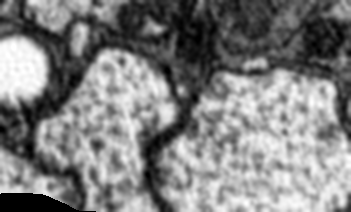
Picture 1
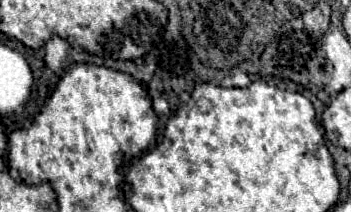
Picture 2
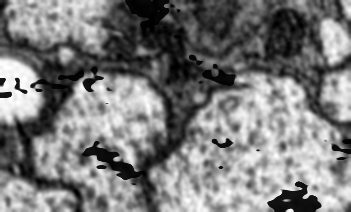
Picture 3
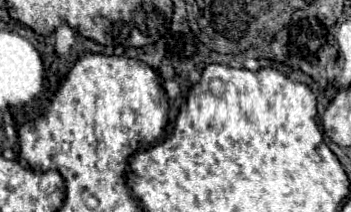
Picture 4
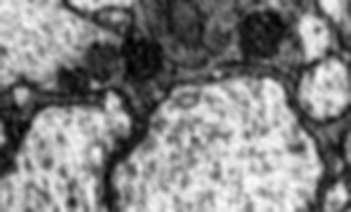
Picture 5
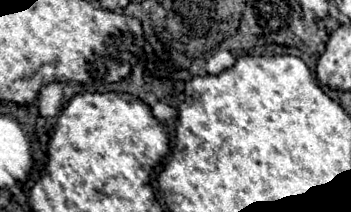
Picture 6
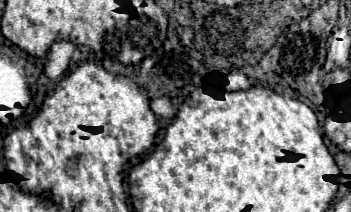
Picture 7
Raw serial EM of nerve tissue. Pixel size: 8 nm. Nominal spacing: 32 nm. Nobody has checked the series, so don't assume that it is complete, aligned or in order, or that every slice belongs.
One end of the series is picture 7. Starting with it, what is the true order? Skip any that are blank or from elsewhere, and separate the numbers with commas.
7, 6, 1, 2, 4, 5, 3

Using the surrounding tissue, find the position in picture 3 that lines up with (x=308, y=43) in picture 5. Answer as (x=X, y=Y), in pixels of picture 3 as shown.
(x=329, y=49)

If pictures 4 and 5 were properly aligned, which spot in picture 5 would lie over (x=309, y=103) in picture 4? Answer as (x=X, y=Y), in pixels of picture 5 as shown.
(x=279, y=90)

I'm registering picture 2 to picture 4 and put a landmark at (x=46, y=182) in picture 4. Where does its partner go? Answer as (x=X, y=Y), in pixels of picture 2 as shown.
(x=37, y=193)

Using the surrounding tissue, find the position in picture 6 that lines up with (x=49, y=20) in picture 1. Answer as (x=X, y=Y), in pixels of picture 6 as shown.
(x=15, y=89)

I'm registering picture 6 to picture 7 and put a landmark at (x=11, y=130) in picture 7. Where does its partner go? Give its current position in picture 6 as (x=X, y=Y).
(x=32, y=185)

